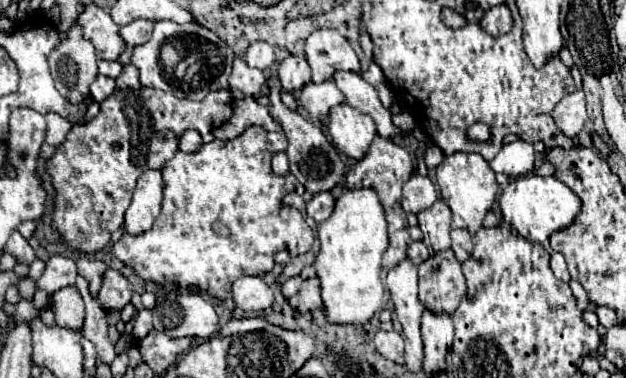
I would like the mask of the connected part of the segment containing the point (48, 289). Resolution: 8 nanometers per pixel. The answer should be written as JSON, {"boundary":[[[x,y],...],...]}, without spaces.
{"boundary":[[[54,255],[46,261],[46,269],[42,273],[42,277],[36,281],[36,293],[34,293],[34,299],[32,299],[32,305],[36,309],[42,309],[46,307],[46,299],[66,287],[66,285],[74,285],[76,281],[76,263],[74,259],[70,257],[62,257],[62,255]]]}

